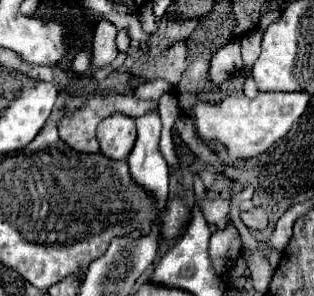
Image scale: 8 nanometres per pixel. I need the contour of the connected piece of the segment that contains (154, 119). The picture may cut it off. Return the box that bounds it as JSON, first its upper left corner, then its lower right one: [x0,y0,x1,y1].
[127,110,169,206]

